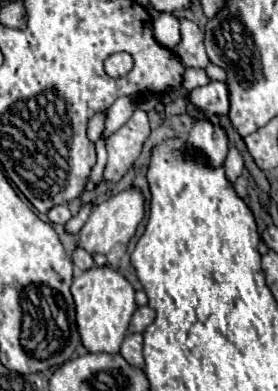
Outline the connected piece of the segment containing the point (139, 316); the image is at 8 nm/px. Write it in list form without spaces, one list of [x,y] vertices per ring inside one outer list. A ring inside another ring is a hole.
[[[148,305],[138,307],[138,309],[134,311],[134,315],[132,315],[128,333],[142,333],[142,331],[154,321],[154,317],[156,317],[156,313],[154,313],[154,309],[150,309]]]

